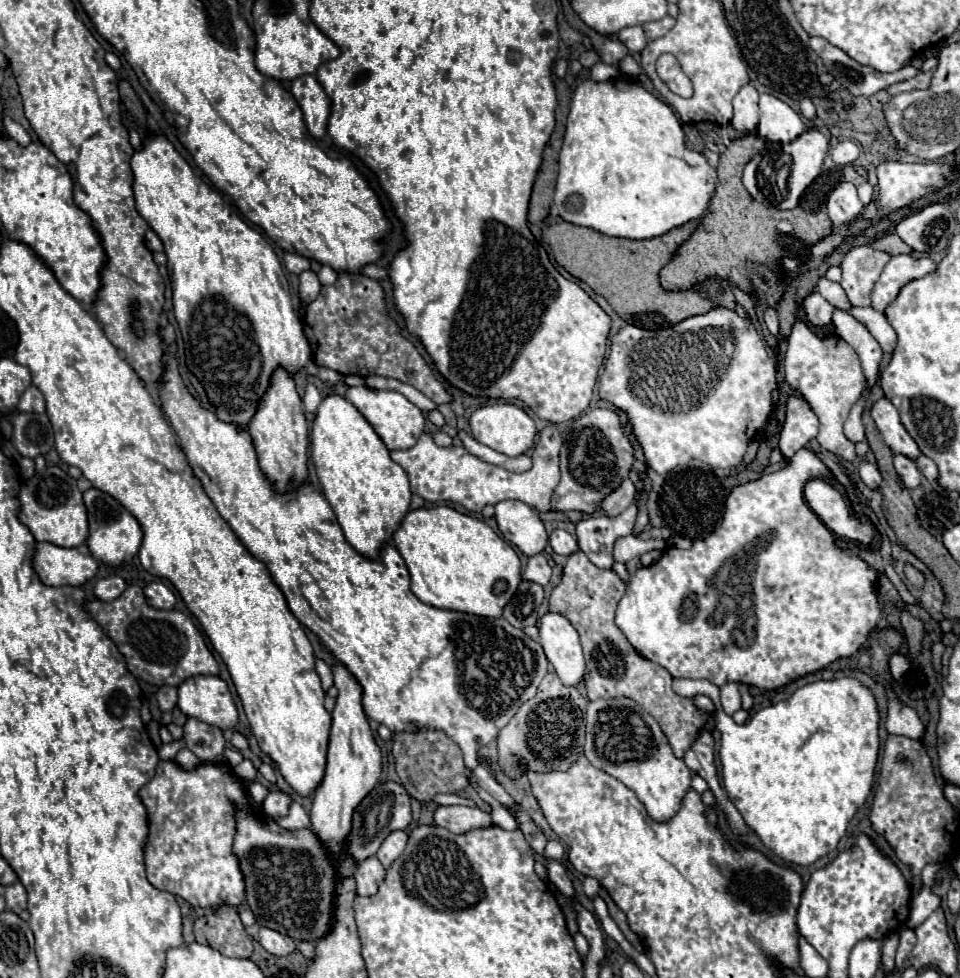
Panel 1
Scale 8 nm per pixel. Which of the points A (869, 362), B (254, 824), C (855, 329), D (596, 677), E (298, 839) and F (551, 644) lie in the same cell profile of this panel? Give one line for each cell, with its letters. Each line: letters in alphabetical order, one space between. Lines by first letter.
A C
B E
D
F

